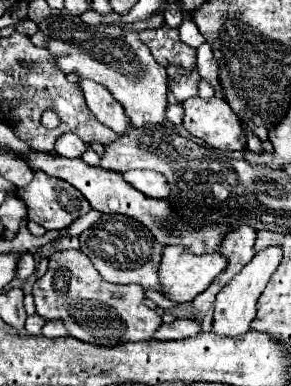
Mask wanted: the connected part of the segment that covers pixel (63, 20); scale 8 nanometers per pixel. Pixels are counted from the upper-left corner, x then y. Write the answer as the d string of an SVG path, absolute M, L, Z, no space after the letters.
M48 17L38 27L48 37L48 49L56 57L58 69L64 73L76 71L82 79L92 79L104 85L112 97L122 103L132 127L168 123L166 69L154 61L150 49L138 39L136 31L128 33L118 25L86 25L80 17Z

